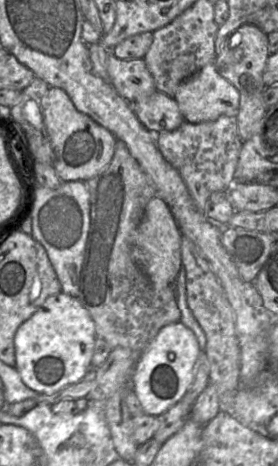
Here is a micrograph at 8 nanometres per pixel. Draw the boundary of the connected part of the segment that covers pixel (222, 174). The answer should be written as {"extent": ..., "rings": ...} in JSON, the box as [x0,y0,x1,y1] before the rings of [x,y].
{"extent":[155,115,243,212],"rings":[[[221,115],[213,121],[191,123],[184,121],[170,131],[159,131],[155,142],[164,158],[179,172],[196,205],[203,212],[213,192],[228,191],[234,176],[243,144],[235,116]]]}

